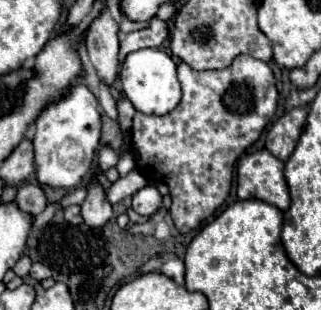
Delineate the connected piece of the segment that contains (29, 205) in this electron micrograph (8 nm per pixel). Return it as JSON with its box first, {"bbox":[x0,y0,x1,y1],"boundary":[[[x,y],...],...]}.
{"bbox":[17,184,47,216],"boundary":[[[21,184],[19,186],[19,192],[17,192],[17,206],[19,210],[31,214],[31,216],[37,216],[45,210],[47,206],[47,200],[45,200],[45,194],[41,190],[41,186],[37,184]]]}

